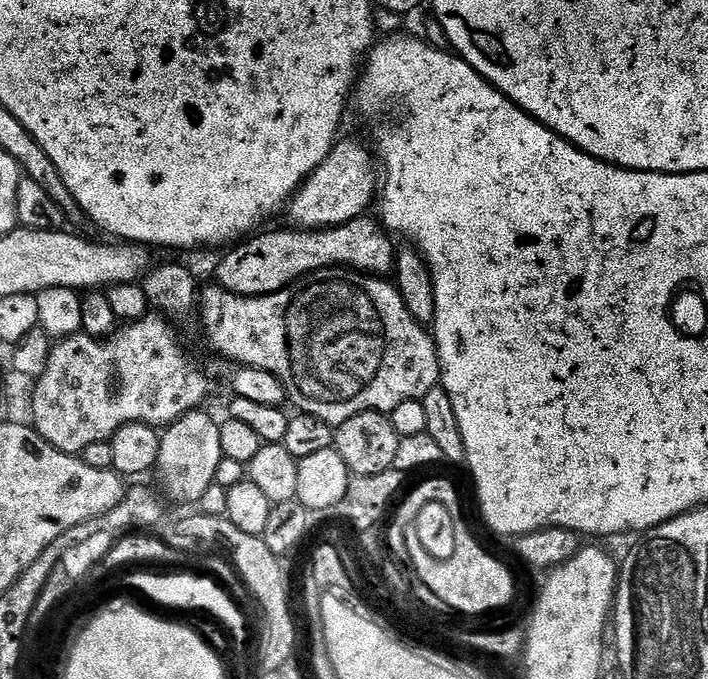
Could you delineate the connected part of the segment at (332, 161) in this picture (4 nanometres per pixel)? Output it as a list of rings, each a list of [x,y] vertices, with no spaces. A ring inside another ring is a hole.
[[[341,139],[332,147],[332,153],[325,158],[322,166],[308,176],[289,201],[286,213],[295,227],[307,231],[327,230],[361,219],[367,213],[365,211],[371,202],[373,205],[378,192],[378,164],[369,145],[365,144]]]

